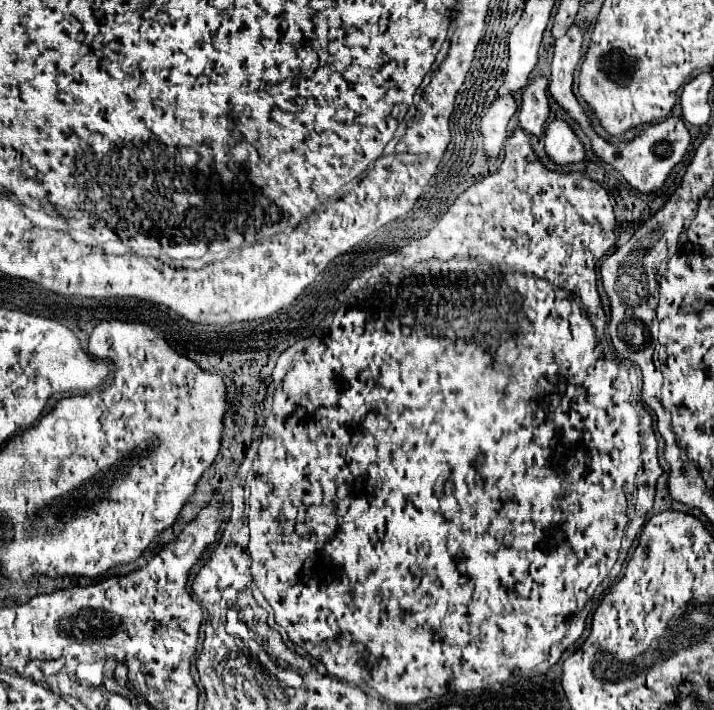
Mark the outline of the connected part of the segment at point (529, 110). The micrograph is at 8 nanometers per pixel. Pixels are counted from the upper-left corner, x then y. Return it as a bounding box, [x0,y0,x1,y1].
[519,76,549,136]

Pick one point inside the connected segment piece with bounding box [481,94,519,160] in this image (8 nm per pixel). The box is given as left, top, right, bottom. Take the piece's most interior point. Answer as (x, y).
(494, 124)

